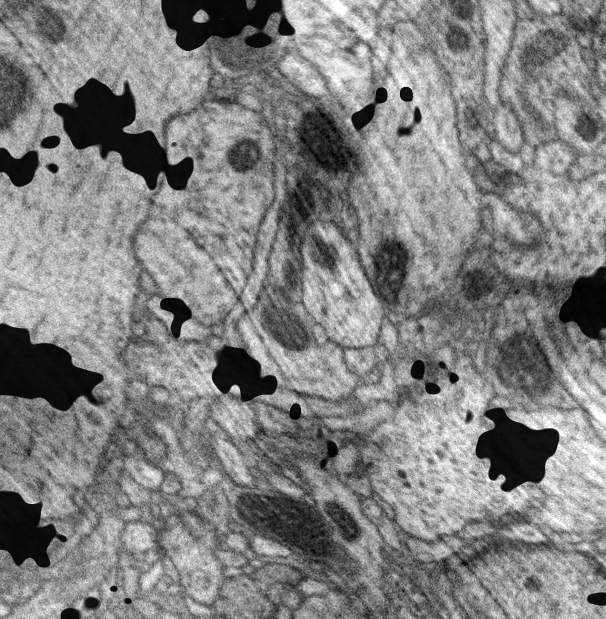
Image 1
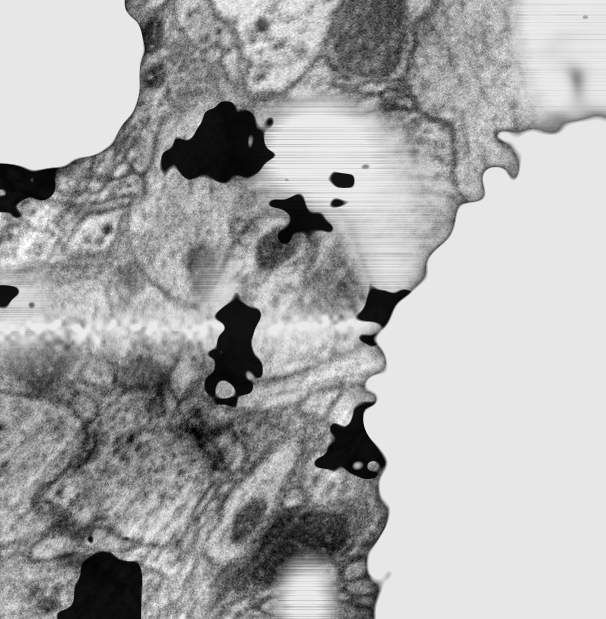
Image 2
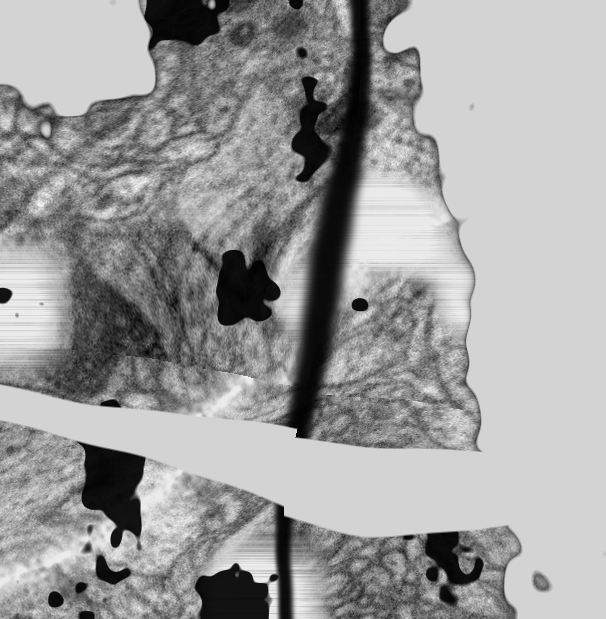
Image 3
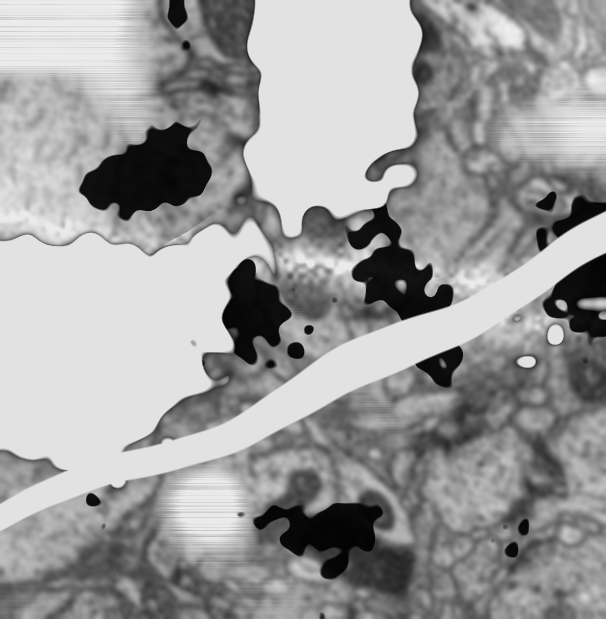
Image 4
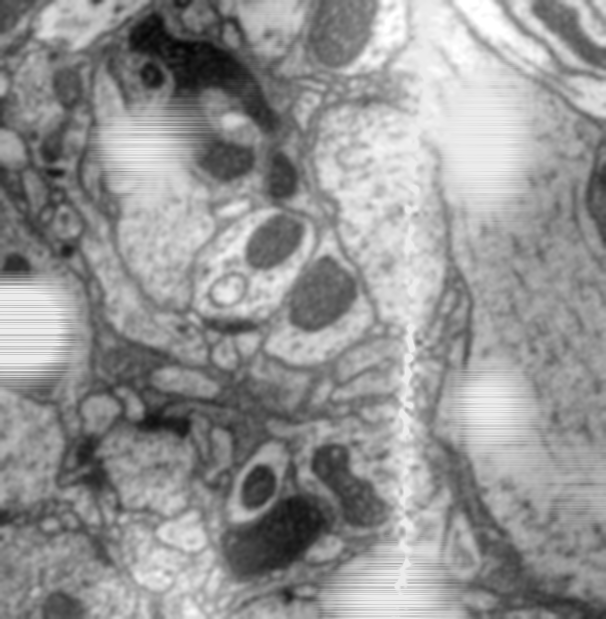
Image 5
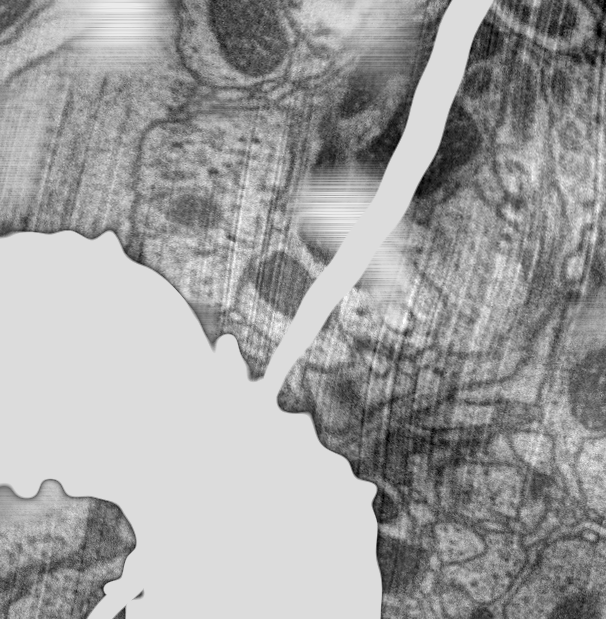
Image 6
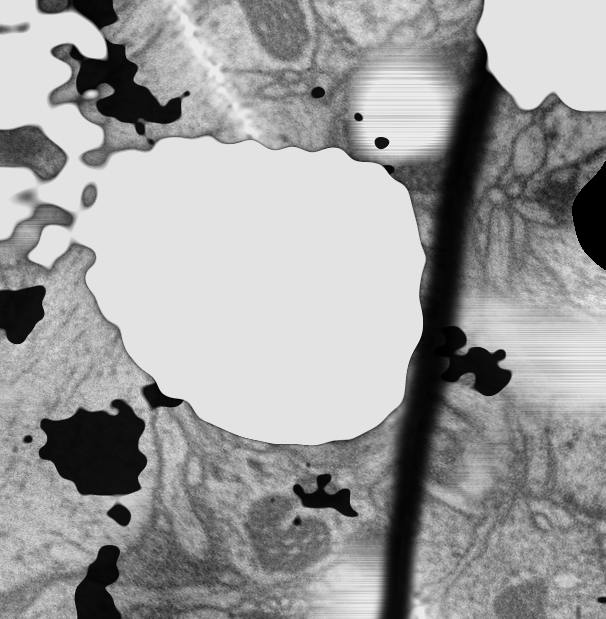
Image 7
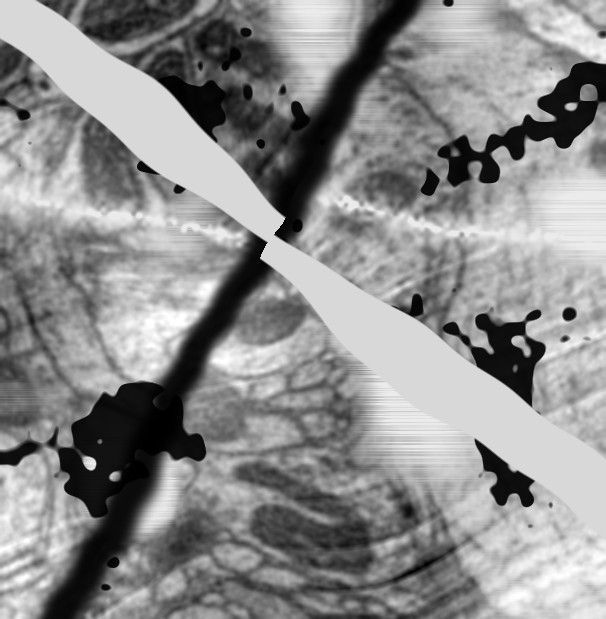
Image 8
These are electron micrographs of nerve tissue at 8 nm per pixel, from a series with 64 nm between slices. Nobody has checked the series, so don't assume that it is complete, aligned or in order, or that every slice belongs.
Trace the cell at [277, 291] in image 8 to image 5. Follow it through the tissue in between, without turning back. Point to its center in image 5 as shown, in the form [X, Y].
[327, 312]

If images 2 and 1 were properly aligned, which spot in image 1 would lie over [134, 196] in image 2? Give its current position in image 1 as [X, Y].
[480, 187]

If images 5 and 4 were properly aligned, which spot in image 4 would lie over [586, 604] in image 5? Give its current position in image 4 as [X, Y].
[56, 581]

